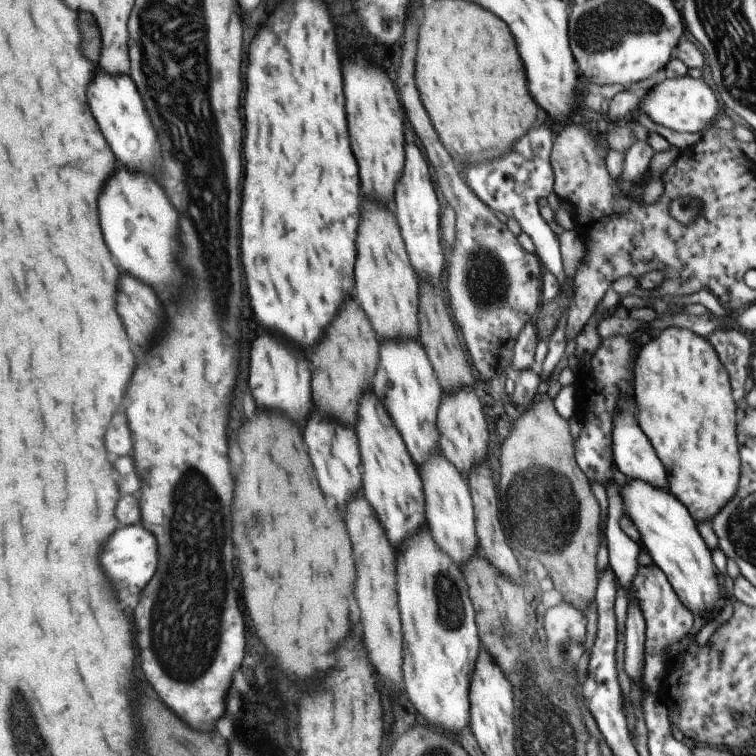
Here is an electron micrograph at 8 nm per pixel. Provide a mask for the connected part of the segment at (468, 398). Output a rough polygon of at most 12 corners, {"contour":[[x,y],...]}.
{"contour":[[479,396],[441,400],[441,452],[459,472],[483,462],[489,438]]}

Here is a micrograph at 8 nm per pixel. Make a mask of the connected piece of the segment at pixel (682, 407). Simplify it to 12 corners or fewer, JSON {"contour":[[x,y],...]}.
{"contour":[[665,328],[633,366],[667,488],[709,522],[737,492],[715,348]]}

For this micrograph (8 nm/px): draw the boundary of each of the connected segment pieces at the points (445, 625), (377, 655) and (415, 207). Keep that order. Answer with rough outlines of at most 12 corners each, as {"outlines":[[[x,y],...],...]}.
{"outlines":[[[429,524],[397,546],[405,694],[459,732],[481,640]],[[363,490],[347,504],[359,626],[401,684],[393,548]],[[405,144],[393,196],[409,262],[439,284],[439,204],[421,150]]]}

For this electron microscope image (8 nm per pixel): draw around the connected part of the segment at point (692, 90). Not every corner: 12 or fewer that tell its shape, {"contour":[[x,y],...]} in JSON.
{"contour":[[703,78],[663,80],[639,110],[657,126],[695,134],[717,114]]}

